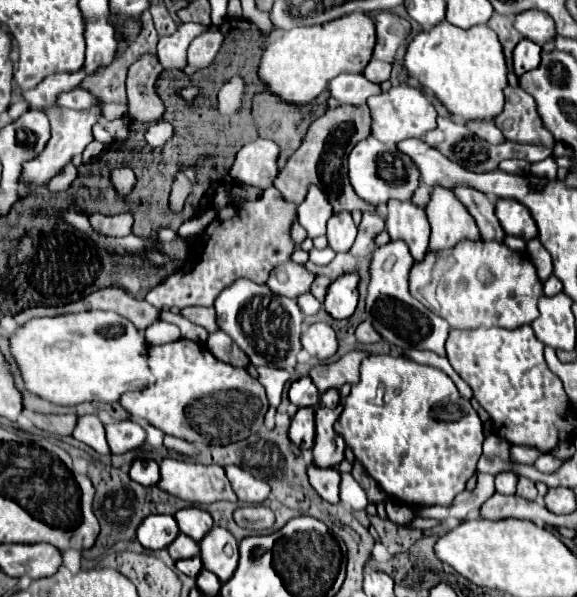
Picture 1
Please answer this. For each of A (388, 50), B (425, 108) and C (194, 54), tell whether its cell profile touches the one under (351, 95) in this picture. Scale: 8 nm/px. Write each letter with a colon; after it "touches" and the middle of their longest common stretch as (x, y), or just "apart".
A: apart
B: touches (373, 95)
C: apart

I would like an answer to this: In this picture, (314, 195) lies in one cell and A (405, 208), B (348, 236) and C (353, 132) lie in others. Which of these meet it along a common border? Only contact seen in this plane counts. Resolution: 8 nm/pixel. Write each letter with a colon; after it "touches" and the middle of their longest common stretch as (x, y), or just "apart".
A: apart
B: touches (326, 223)
C: touches (322, 192)

